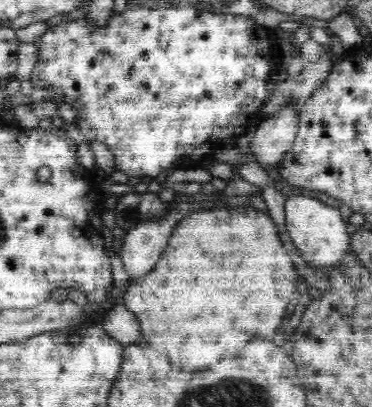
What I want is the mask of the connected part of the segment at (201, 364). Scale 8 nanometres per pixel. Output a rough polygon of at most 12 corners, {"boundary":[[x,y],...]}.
{"boundary":[[204,210],[119,295],[196,371],[272,340],[298,290],[264,212]]}

